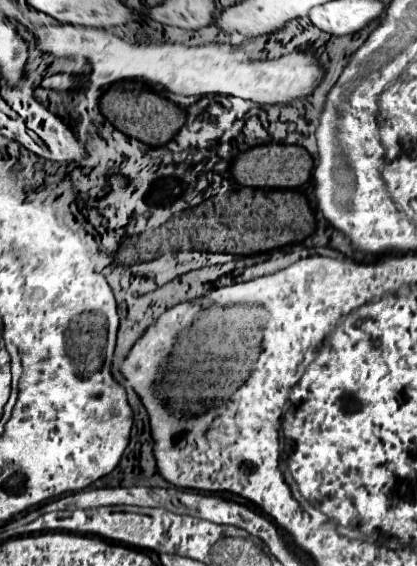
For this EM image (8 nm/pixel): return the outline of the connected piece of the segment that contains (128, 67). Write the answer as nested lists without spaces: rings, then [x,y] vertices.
[[[40,27],[34,31],[38,47],[56,57],[82,57],[92,63],[92,85],[104,87],[116,79],[142,77],[160,83],[172,93],[180,95],[208,95],[224,93],[250,99],[254,103],[288,103],[292,99],[306,99],[318,85],[322,75],[316,57],[310,53],[290,53],[280,59],[238,61],[232,53],[220,53],[220,45],[186,47],[178,43],[162,45],[132,45],[104,29],[92,27]]]

